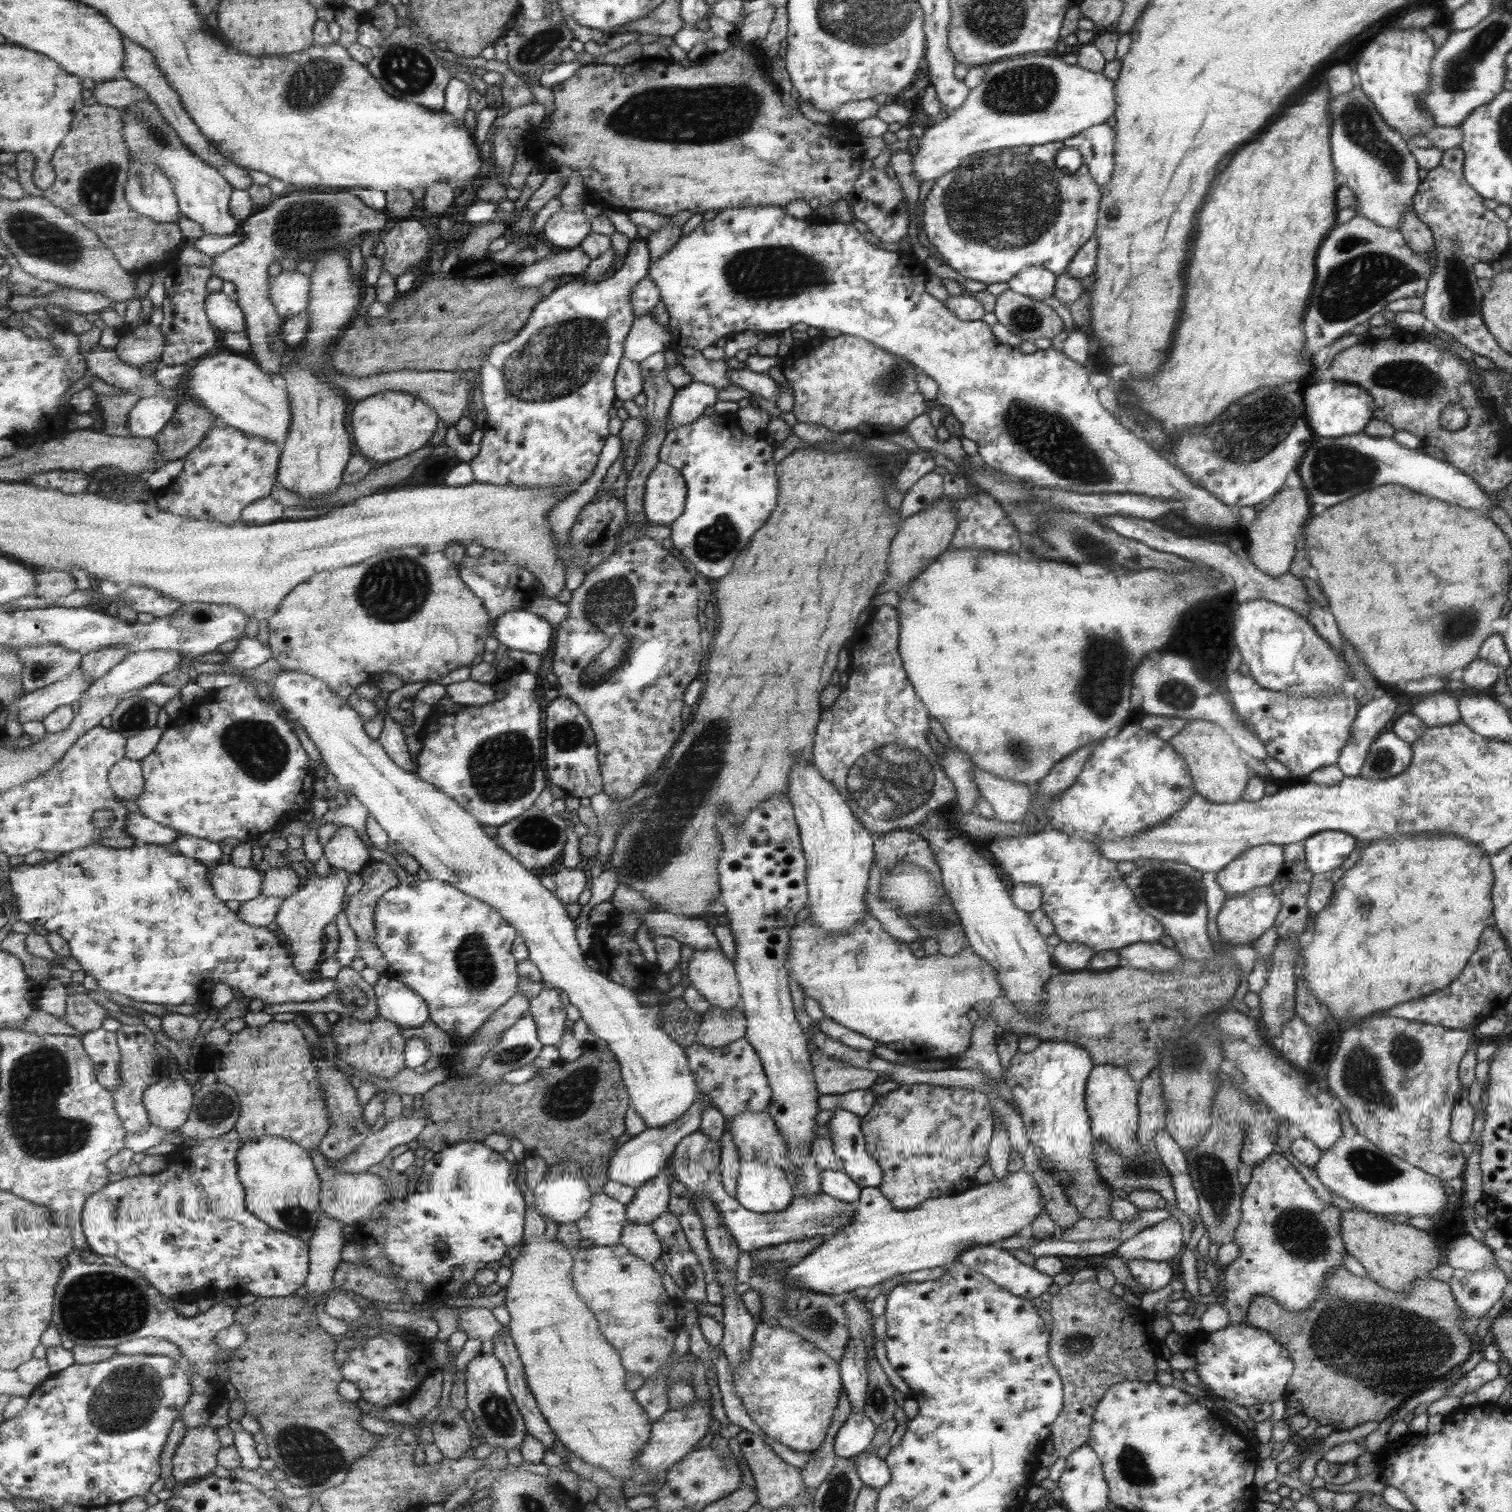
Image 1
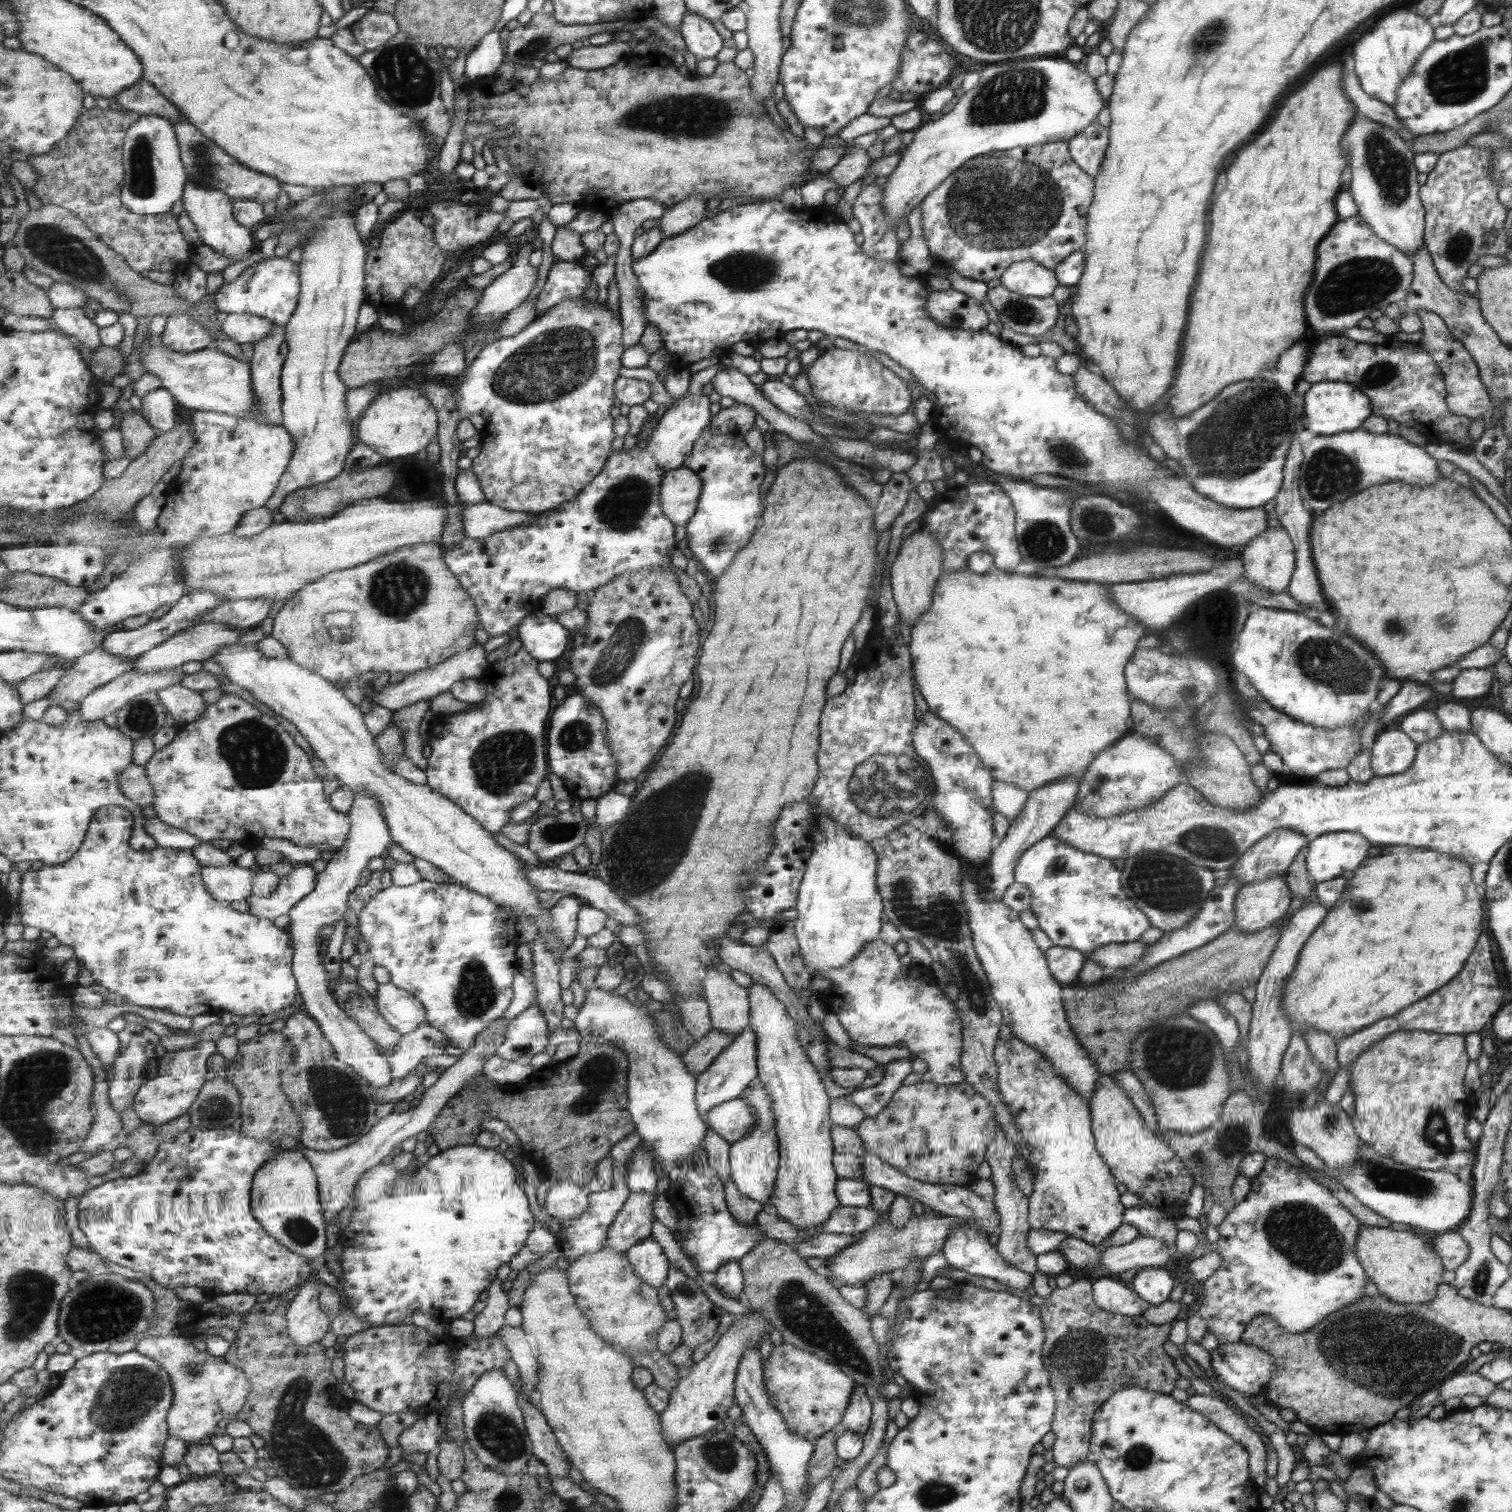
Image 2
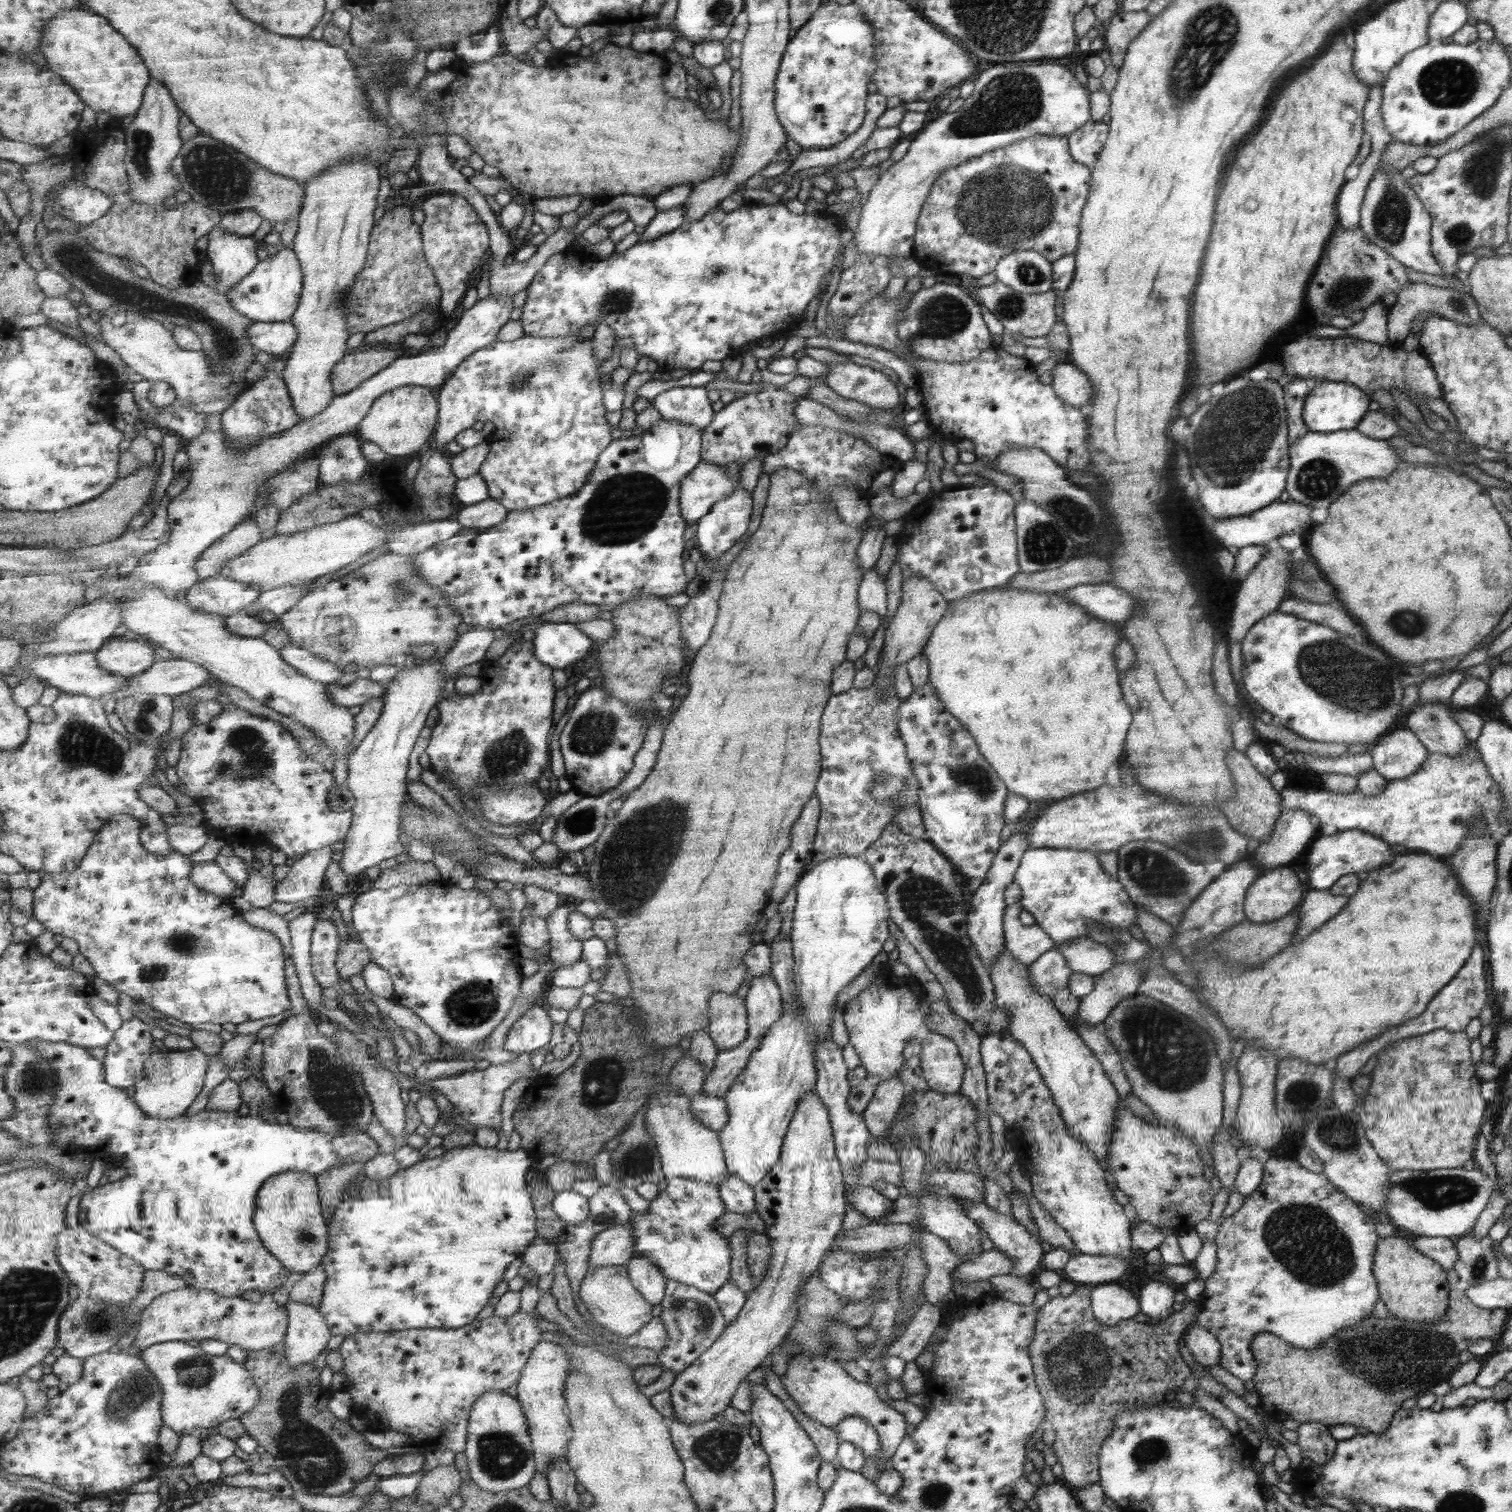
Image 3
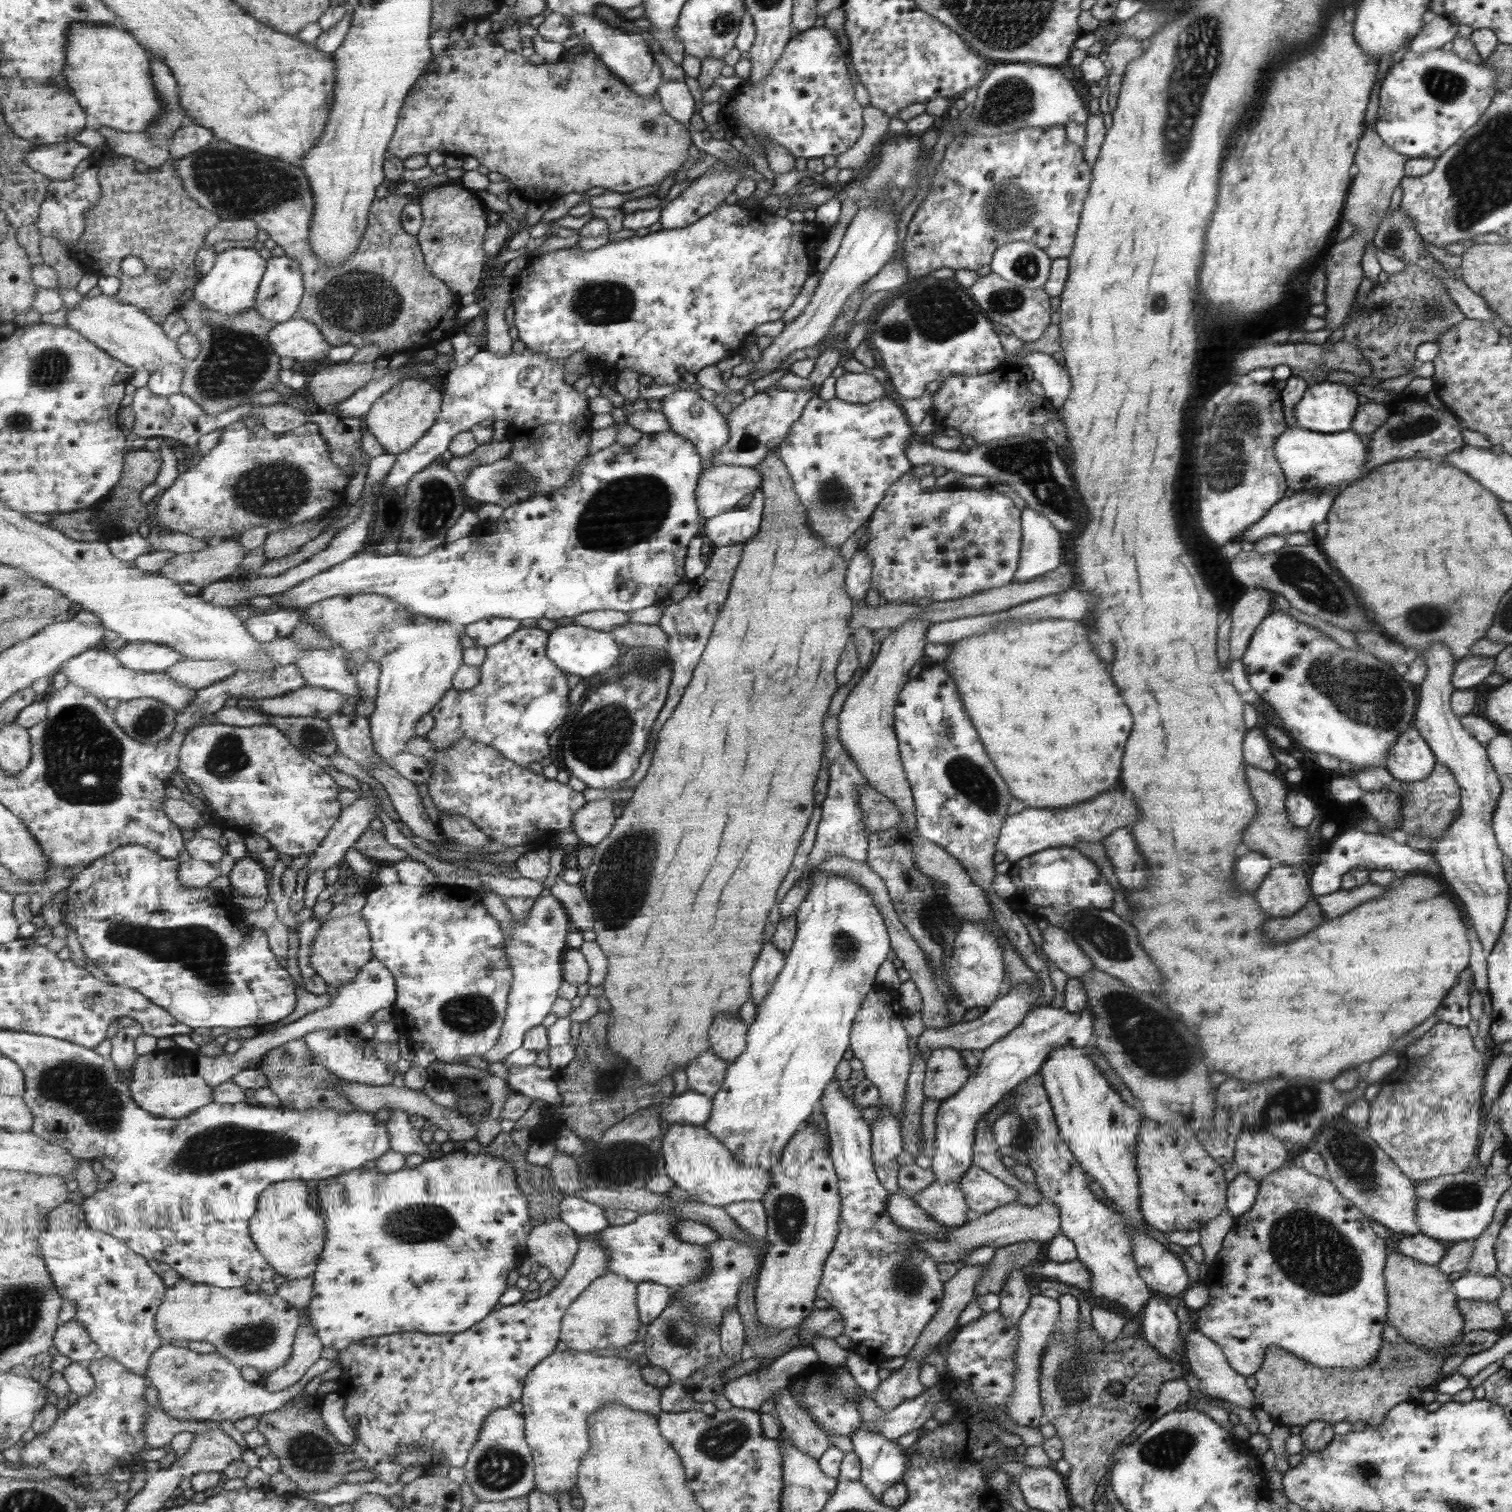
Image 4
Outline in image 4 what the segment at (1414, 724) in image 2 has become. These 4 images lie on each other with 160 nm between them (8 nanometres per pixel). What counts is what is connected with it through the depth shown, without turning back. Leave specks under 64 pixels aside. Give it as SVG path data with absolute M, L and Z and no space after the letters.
M1431 643L1419 654L1427 670L1419 684L1419 709L1414 716L1414 727L1428 743L1437 764L1448 767L1454 774L1461 791L1459 816L1449 825L1443 837L1432 845L1431 854L1439 864L1440 877L1459 898L1482 949L1488 954L1502 934L1502 924L1506 921L1510 904L1510 891L1503 874L1504 856L1493 831L1493 814L1501 783L1493 763L1489 761L1486 747L1465 729L1460 718L1449 708L1449 692L1454 692L1451 683L1453 655L1449 650L1441 643Z

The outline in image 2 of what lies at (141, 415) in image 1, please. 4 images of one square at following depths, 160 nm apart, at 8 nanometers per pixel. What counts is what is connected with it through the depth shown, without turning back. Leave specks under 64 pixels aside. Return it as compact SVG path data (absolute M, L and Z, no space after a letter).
M160 387L142 398L142 414L159 434L171 432L180 420L177 404L175 396L167 388Z

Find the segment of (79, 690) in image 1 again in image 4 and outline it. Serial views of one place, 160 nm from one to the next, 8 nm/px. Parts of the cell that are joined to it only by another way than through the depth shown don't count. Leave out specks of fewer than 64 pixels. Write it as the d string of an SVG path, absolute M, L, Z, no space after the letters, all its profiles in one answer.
M127 642L127 645L124 648L117 650L115 654L125 668L130 668L131 670L137 670L143 673L165 673L176 662L185 659L179 651L171 649L171 647L157 645L151 642Z

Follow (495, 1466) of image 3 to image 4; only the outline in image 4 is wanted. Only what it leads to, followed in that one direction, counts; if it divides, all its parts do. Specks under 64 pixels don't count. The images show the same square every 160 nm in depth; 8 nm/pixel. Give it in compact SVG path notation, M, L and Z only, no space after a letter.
M499 1407L485 1420L464 1468L479 1501L499 1502L529 1496L536 1488L534 1455L527 1442L526 1418L512 1407Z

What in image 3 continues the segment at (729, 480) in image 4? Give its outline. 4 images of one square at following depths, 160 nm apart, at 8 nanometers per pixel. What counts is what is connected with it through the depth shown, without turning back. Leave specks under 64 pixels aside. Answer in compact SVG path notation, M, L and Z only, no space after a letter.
M698 462L681 480L679 489L681 515L686 526L695 524L712 509L715 502L731 496L734 482L724 474L722 467Z

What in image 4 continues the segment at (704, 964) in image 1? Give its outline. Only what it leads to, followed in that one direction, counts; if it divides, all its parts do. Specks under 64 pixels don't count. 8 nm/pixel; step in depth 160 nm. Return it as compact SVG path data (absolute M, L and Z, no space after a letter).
M719 1014L711 1020L709 1048L727 1063L734 1061L746 1050L746 1034L749 1026L742 1023L738 1015Z

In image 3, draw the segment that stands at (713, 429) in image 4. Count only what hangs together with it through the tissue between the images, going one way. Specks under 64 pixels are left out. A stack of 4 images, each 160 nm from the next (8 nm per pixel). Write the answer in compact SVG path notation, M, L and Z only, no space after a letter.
M703 386L665 390L653 398L651 406L657 410L664 421L675 420L679 424L697 426L702 431L711 422L714 413Z

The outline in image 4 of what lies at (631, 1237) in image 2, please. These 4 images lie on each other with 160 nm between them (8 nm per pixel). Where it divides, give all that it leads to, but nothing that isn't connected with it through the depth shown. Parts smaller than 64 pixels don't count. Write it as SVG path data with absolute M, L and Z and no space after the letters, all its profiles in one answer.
M582 1237L573 1266L548 1295L527 1302L521 1300L493 1311L486 1320L465 1333L396 1333L367 1338L341 1351L338 1357L342 1367L339 1394L347 1400L346 1419L359 1435L359 1440L353 1444L355 1458L365 1462L366 1470L376 1473L375 1479L389 1484L399 1482L403 1471L413 1466L421 1466L424 1470L448 1466L450 1473L454 1468L465 1468L486 1418L495 1409L522 1400L527 1375L556 1352L568 1308L594 1280L607 1272L611 1259L608 1250L597 1239Z

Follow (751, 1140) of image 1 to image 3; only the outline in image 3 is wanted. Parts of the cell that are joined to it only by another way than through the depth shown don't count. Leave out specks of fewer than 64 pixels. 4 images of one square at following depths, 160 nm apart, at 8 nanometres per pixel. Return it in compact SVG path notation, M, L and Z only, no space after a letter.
M702 1093L694 1094L690 1098L690 1111L705 1127L719 1133L727 1121L727 1109L724 1098L705 1096Z

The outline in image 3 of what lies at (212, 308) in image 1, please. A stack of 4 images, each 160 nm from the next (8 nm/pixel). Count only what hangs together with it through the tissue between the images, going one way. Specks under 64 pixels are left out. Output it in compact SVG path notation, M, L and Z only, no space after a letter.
M253 321L246 330L256 350L262 350L273 358L289 354L296 343L298 332L291 321Z

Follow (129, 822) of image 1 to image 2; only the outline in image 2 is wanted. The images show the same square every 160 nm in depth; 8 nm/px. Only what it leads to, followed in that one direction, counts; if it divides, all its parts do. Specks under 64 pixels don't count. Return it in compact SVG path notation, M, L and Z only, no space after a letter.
M159 817L146 820L146 831L153 836L159 847L193 850L203 844L197 836L163 822Z

